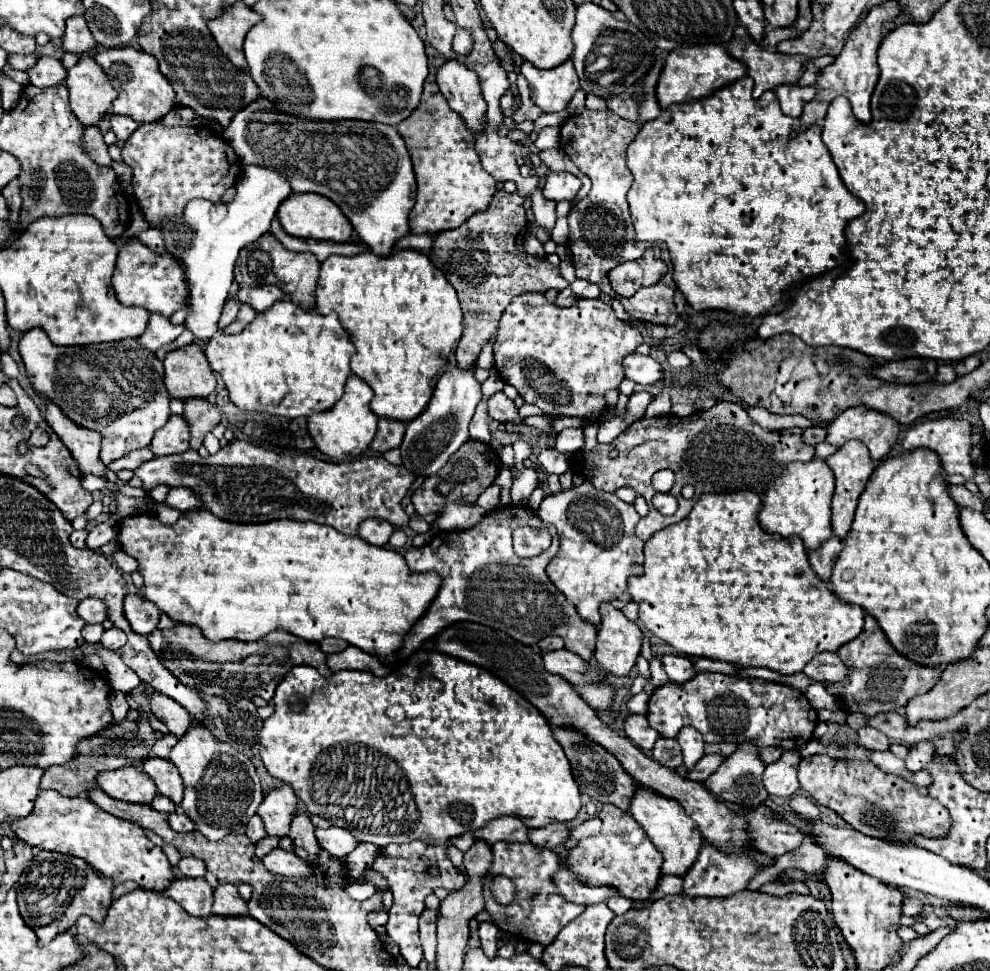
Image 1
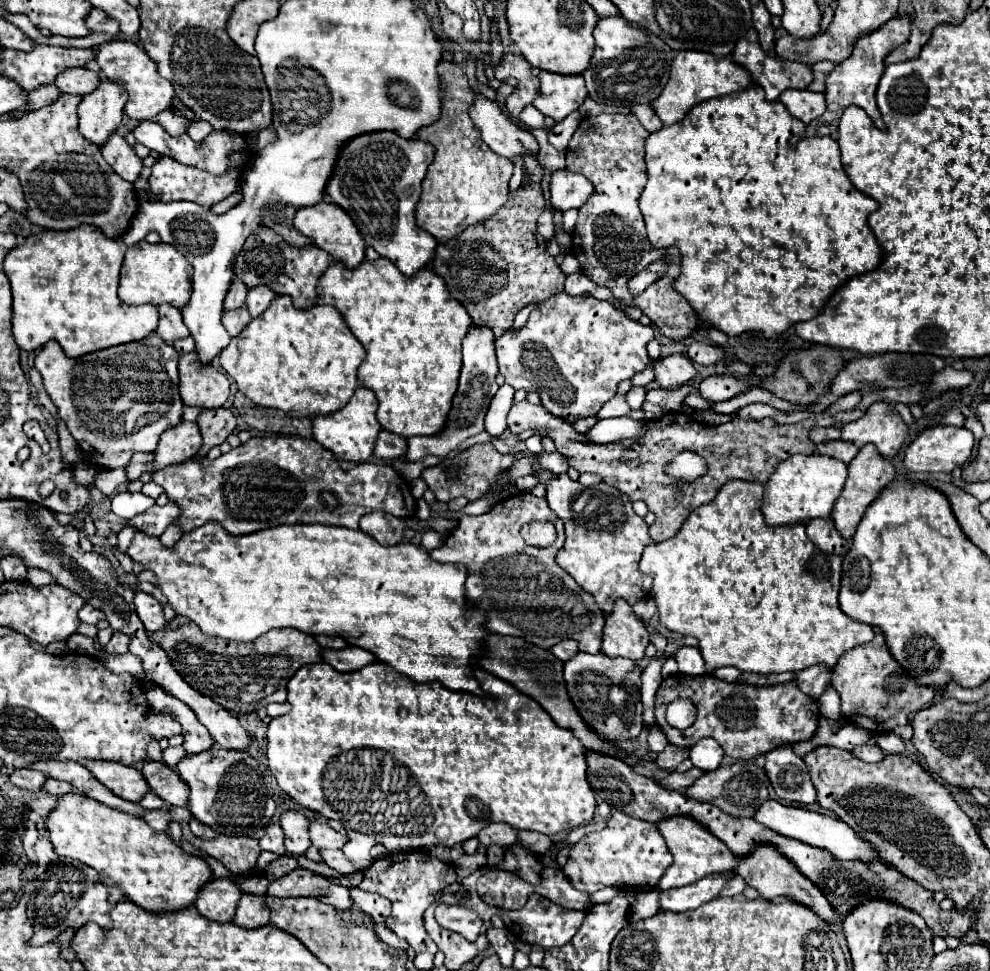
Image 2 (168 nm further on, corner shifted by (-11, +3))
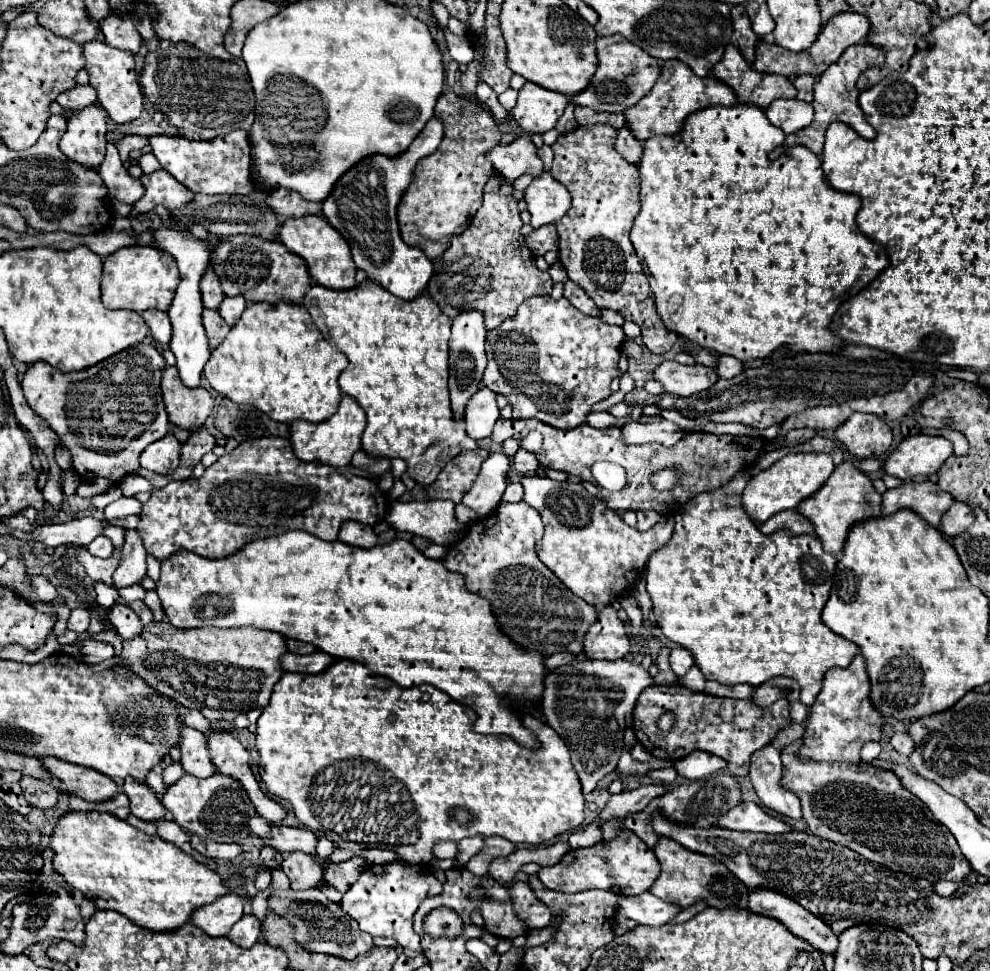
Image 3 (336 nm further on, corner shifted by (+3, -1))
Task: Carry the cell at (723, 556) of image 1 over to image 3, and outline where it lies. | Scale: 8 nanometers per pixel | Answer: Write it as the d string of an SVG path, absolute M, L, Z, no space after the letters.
M706 493L706 495L698 495L694 499L690 499L690 503L686 503L686 507L682 507L682 511L678 511L676 515L676 525L674 525L674 533L672 533L672 539L670 543L666 543L666 547L660 547L658 551L654 551L654 555L650 555L650 563L648 563L648 569L646 569L646 587L648 587L648 593L652 597L652 611L654 611L654 617L656 617L656 623L658 627L662 629L662 633L676 645L682 645L686 647L692 655L694 655L694 661L698 665L698 669L702 671L702 675L706 679L712 679L712 681L718 681L722 685L736 685L736 683L748 683L752 687L758 687L762 683L766 683L768 679L772 677L790 677L790 679L796 679L800 683L800 699L804 705L812 705L818 691L820 691L820 685L822 685L822 677L828 669L832 667L842 667L846 669L850 665L850 661L856 657L858 653L858 647L854 647L854 643L850 643L848 639L836 635L834 631L830 631L822 619L820 619L820 613L822 613L822 607L826 605L828 601L828 595L830 595L830 587L832 587L832 579L834 579L834 571L836 571L836 555L830 555L822 549L820 545L820 539L816 535L790 535L790 531L782 529L782 531L776 531L772 535L764 535L758 531L758 527L754 523L750 523L750 517L746 515L746 511L742 511L742 503L740 503L740 497L734 497L728 501L728 499L716 499L716 495L712 493Z

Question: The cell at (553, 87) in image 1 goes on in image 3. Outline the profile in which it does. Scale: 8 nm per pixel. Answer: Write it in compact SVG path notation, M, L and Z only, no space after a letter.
M528 83L518 91L518 103L510 111L510 117L528 133L546 133L554 129L556 121L564 113L568 105L566 95L558 95L554 91L546 91L536 83Z

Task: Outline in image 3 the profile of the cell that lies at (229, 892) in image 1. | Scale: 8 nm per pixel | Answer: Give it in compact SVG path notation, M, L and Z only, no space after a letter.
M244 915L230 931L230 941L240 945L242 949L250 949L260 935L260 921L254 915Z

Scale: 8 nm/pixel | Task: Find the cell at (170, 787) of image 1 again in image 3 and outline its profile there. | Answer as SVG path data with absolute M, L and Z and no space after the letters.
M124 779L122 791L130 799L130 811L142 821L158 821L164 817L166 809L160 805L156 793L146 785L134 779Z

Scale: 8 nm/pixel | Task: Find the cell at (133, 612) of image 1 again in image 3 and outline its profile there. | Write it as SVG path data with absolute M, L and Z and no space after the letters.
M112 605L106 613L108 623L116 629L122 639L134 639L142 633L142 623L138 615L126 605Z

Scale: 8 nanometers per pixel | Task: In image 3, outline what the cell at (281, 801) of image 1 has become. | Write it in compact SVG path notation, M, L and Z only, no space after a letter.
M290 853L284 863L282 871L290 877L292 889L318 889L324 885L324 871L320 863L314 863L314 857L306 853Z

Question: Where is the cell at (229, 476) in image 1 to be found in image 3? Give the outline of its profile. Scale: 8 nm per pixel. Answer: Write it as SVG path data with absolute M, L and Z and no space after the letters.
M262 437L240 443L232 453L222 455L200 479L190 477L186 481L172 481L164 489L152 491L152 497L142 505L136 531L140 533L146 551L160 563L176 551L190 551L208 559L224 559L238 553L250 541L276 537L292 529L308 531L324 541L336 541L344 521L350 519L364 525L376 525L386 517L388 505L390 501L386 501L386 495L378 493L374 481L330 465L304 463L294 457L288 439Z

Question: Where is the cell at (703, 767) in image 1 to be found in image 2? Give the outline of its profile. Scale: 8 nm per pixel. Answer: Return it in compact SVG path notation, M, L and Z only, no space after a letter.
M692 767L690 771L686 771L686 773L672 773L668 779L664 779L664 781L660 781L666 789L672 789L672 791L680 791L680 789L686 789L686 787L690 787L700 775L704 775L704 771L700 771L698 767Z

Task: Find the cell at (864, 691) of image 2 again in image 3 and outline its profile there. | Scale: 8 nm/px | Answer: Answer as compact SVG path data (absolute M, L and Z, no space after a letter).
M858 653L852 659L848 669L830 669L824 675L822 691L818 693L814 705L810 707L806 721L806 737L800 749L800 761L846 761L858 763L860 749L868 741L880 741L880 729L884 717L872 707L870 697L870 679L866 673L864 657Z

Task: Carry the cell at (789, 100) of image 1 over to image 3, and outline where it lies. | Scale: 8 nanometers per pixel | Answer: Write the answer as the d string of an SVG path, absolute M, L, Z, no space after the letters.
M778 99L766 107L764 113L774 127L780 127L786 135L790 135L812 123L814 109L810 103L798 99Z

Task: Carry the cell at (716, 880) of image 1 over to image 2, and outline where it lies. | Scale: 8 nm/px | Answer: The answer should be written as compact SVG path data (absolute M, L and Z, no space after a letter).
M712 873L692 885L662 891L660 893L660 909L674 911L674 913L694 911L696 907L718 897L720 891L724 889L724 885L734 879L734 875L736 873Z

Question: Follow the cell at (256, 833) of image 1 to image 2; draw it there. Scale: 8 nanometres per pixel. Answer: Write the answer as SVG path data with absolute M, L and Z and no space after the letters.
M270 823L266 827L266 835L260 839L260 847L264 851L286 855L286 849L284 849L284 833L282 833L282 829L280 829L278 823Z

